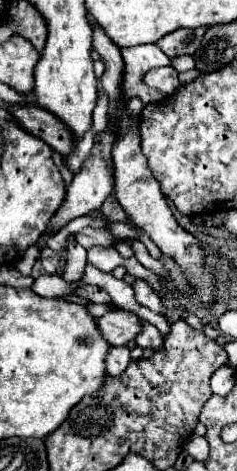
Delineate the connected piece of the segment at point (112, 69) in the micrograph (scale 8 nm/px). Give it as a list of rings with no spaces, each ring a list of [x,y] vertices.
[[[96,24],[94,32],[92,32],[92,46],[96,48],[96,52],[100,54],[106,70],[102,76],[102,88],[108,92],[110,96],[110,110],[108,116],[110,120],[118,126],[118,142],[114,142],[112,146],[112,160],[114,160],[114,196],[120,202],[122,210],[126,212],[128,220],[142,228],[150,240],[160,248],[160,252],[168,258],[172,258],[178,268],[184,272],[184,278],[190,282],[190,286],[196,290],[196,300],[200,306],[208,308],[216,302],[216,286],[214,286],[214,274],[212,268],[206,264],[206,252],[202,250],[202,242],[192,236],[190,232],[186,232],[174,218],[166,196],[162,194],[156,178],[150,174],[150,168],[146,166],[146,158],[140,150],[140,142],[138,142],[138,120],[130,120],[126,114],[126,108],[120,104],[120,90],[118,90],[118,82],[122,82],[122,70],[124,70],[124,62],[120,56],[120,48],[106,36],[106,32]]]

